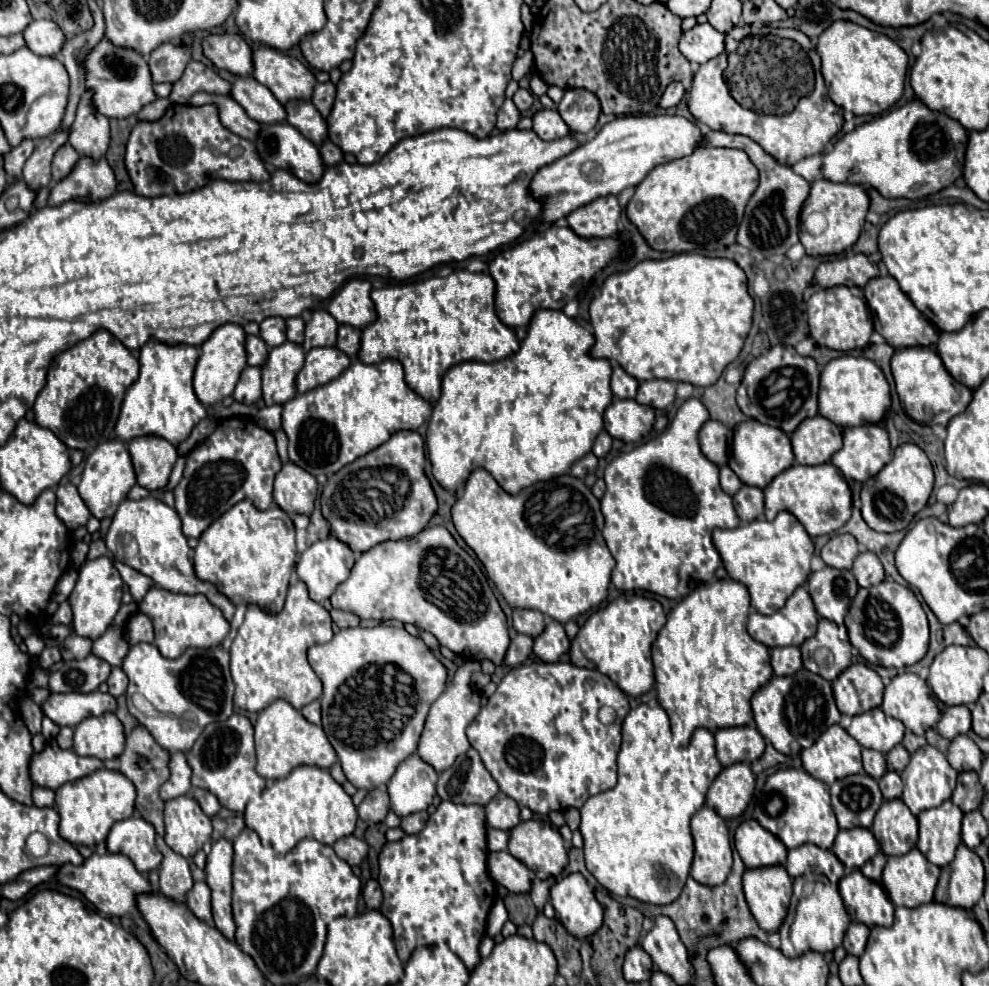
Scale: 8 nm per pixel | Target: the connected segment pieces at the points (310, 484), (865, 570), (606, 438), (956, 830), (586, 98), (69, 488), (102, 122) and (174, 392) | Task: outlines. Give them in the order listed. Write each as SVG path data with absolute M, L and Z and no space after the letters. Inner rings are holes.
M292 460L282 464L274 480L274 502L282 510L286 510L290 516L310 514L314 508L316 494L318 484L310 472L306 472Z
M872 552L858 554L858 558L854 560L852 574L856 576L856 580L858 580L858 584L862 588L876 586L876 584L880 584L884 580L884 568L882 568L878 556L872 554Z
M602 430L602 432L598 434L598 438L594 440L594 448L592 448L592 452L596 454L596 458L602 458L602 456L610 450L610 444L612 444L610 434L606 434L606 430Z
M952 800L918 814L918 850L932 864L942 868L954 860L954 852L962 844L962 816L962 810L958 810Z
M570 88L558 104L558 112L572 132L588 134L598 122L600 102L592 92L584 88Z
M68 482L56 488L56 514L62 522L66 522L66 526L70 526L70 530L76 530L78 526L86 524L90 518L90 510L86 506L86 502L82 500L78 488Z
M84 92L82 100L78 104L76 120L68 130L68 142L82 156L90 156L94 160L102 158L108 150L108 142L110 142L108 118L98 114L90 106L90 92Z
M150 338L150 342L142 346L138 360L140 376L130 386L130 390L126 390L120 418L116 422L116 434L126 442L136 436L154 434L176 446L178 442L186 440L192 428L208 414L206 406L198 402L192 390L192 374L198 360L198 348L188 344L170 346Z

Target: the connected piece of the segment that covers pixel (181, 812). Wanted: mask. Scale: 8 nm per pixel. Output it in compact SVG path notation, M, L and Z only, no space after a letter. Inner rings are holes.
M188 794L166 802L164 824L166 824L166 844L184 858L190 858L198 850L202 850L212 836L210 818Z

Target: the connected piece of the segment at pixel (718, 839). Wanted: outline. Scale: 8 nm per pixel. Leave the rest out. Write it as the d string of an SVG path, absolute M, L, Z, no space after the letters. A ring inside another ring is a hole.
M702 806L692 816L692 838L694 838L694 862L692 878L706 886L722 884L732 868L732 850L728 826L722 816L714 814L708 806Z

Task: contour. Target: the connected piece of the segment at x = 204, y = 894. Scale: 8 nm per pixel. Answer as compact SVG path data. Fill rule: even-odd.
M196 880L190 892L186 894L186 906L192 910L192 914L208 924L212 924L212 910L210 910L210 888L204 880Z

